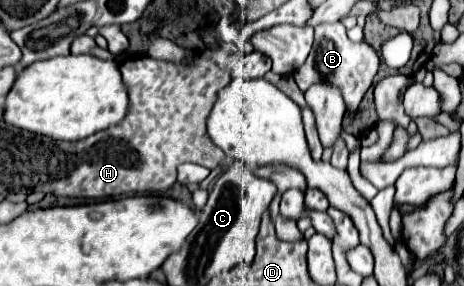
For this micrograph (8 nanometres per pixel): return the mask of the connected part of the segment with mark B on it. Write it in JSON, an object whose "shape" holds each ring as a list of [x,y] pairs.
{"shape":[[[326,23],[326,25],[316,27],[312,53],[308,55],[308,61],[294,73],[294,79],[302,91],[306,91],[314,83],[336,85],[344,97],[348,117],[354,117],[364,93],[374,81],[378,67],[380,67],[380,57],[370,45],[366,45],[364,41],[362,43],[350,41],[342,23]]]}

